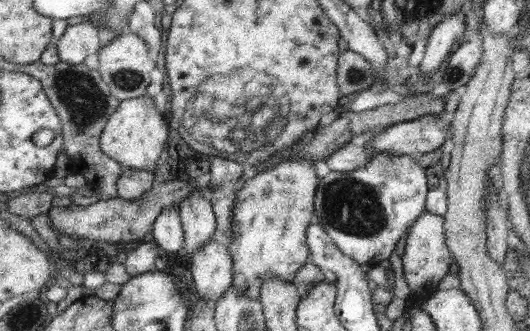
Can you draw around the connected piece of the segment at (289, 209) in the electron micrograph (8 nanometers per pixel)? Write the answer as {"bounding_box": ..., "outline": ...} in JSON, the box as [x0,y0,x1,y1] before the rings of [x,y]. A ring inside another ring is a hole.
{"bounding_box":[227,159,320,301],"outline":[[[285,159],[278,161],[275,167],[269,167],[247,179],[237,192],[233,206],[233,238],[227,239],[227,247],[234,260],[234,289],[239,295],[260,301],[263,285],[268,278],[292,283],[304,265],[311,261],[307,229],[316,220],[316,191],[320,180],[313,161]]]}

